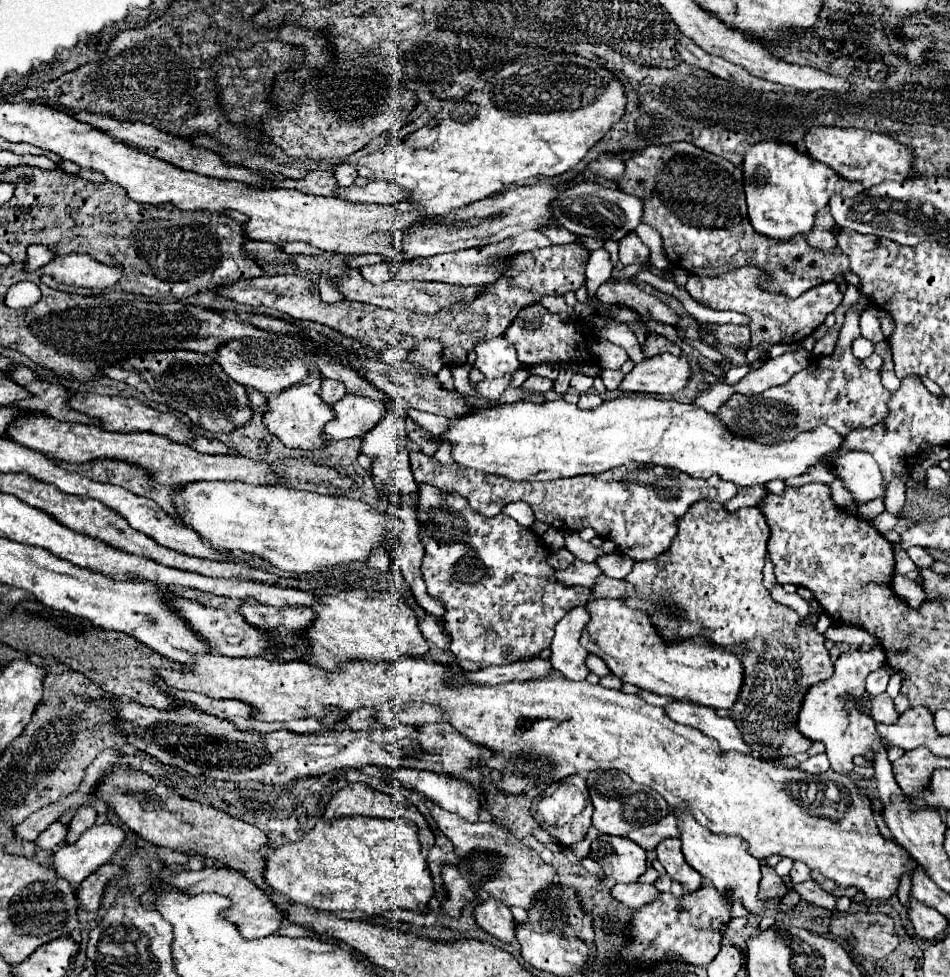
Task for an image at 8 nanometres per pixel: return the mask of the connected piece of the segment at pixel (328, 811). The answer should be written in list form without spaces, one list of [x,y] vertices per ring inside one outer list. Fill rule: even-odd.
[[[355,782],[343,790],[339,790],[327,804],[325,808],[325,818],[333,820],[333,818],[339,818],[339,816],[353,816],[353,814],[363,814],[363,816],[375,816],[375,818],[409,818],[417,824],[417,836],[419,836],[419,842],[423,848],[431,848],[435,844],[435,834],[429,826],[429,822],[425,820],[425,816],[413,806],[409,804],[403,796],[391,796],[391,794],[385,794],[385,792],[377,792],[373,790],[371,786],[363,784],[363,782]]]

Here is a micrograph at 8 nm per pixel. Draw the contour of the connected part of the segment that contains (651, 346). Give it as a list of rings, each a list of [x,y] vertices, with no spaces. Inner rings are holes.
[[[651,334],[645,340],[645,346],[643,346],[643,354],[645,356],[657,356],[657,354],[663,354],[665,352],[679,356],[681,349],[675,343],[667,340],[665,336],[659,336],[659,334]]]

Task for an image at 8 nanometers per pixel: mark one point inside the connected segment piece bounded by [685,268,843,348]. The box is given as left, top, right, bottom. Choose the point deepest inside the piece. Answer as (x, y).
(775, 319)

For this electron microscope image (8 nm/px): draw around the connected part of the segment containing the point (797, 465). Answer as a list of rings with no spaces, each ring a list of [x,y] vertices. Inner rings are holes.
[[[619,396],[611,402],[603,402],[593,410],[581,410],[577,404],[569,404],[565,400],[555,402],[533,402],[519,400],[513,404],[497,404],[497,406],[475,406],[461,418],[451,420],[449,430],[441,436],[433,436],[435,446],[451,444],[451,452],[457,464],[463,468],[473,468],[485,474],[505,476],[517,482],[539,482],[539,480],[557,480],[579,474],[599,474],[607,468],[615,468],[625,464],[627,460],[637,460],[643,464],[661,464],[669,468],[679,468],[695,478],[709,478],[711,474],[719,474],[723,480],[731,480],[743,486],[765,484],[769,480],[787,480],[807,472],[809,466],[817,464],[819,458],[837,450],[843,438],[827,426],[817,426],[811,432],[803,432],[793,442],[783,444],[759,444],[749,438],[737,438],[729,432],[715,414],[705,412],[703,408],[695,408],[691,404],[663,402],[655,398],[631,398]]]

